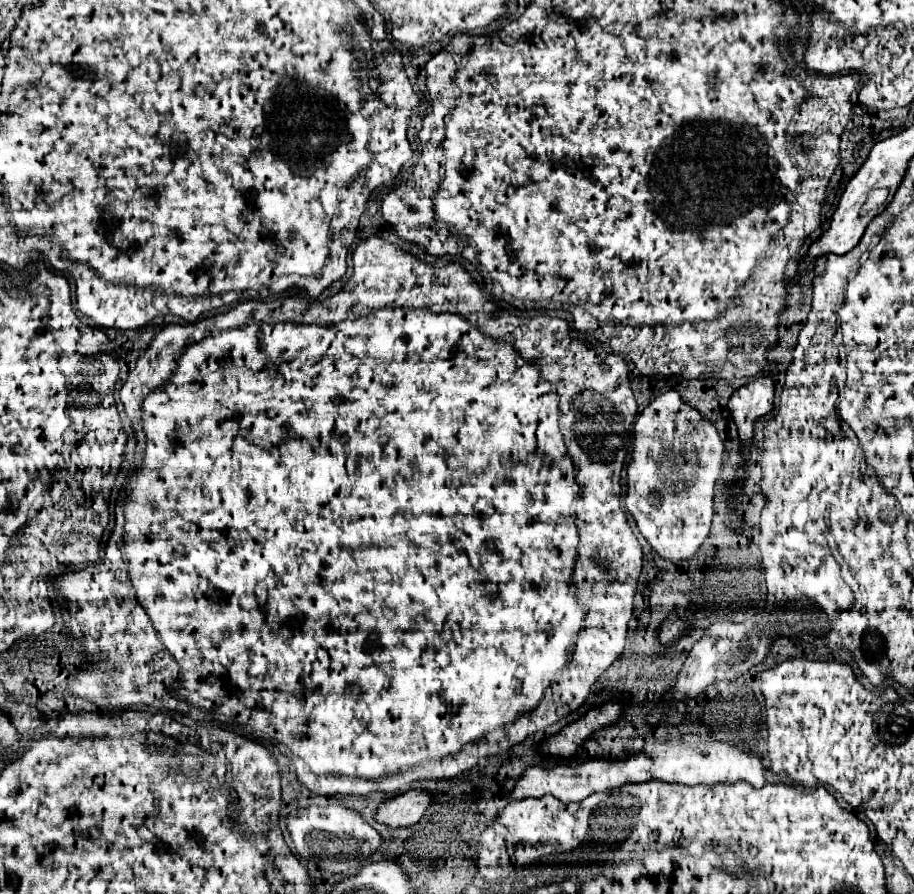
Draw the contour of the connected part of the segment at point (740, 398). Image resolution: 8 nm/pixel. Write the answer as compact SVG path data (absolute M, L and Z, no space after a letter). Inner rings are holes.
M760 377L748 385L738 387L732 393L728 409L732 411L732 419L738 425L742 443L752 443L754 423L758 417L766 415L772 409L772 399L774 399L772 377Z

